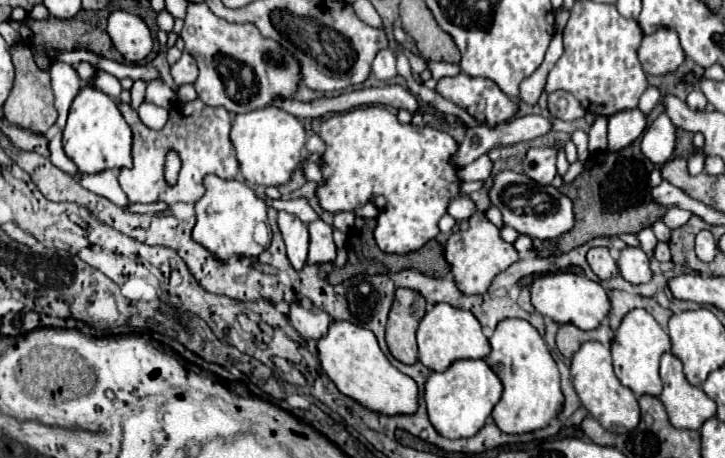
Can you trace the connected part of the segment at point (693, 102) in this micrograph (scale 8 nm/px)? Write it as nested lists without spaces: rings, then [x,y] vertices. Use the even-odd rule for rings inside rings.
[[[699,90],[689,92],[689,96],[687,96],[685,102],[687,102],[687,106],[689,106],[691,110],[697,110],[697,112],[705,110],[705,106],[707,106],[707,98],[705,98],[705,94],[699,92]]]

